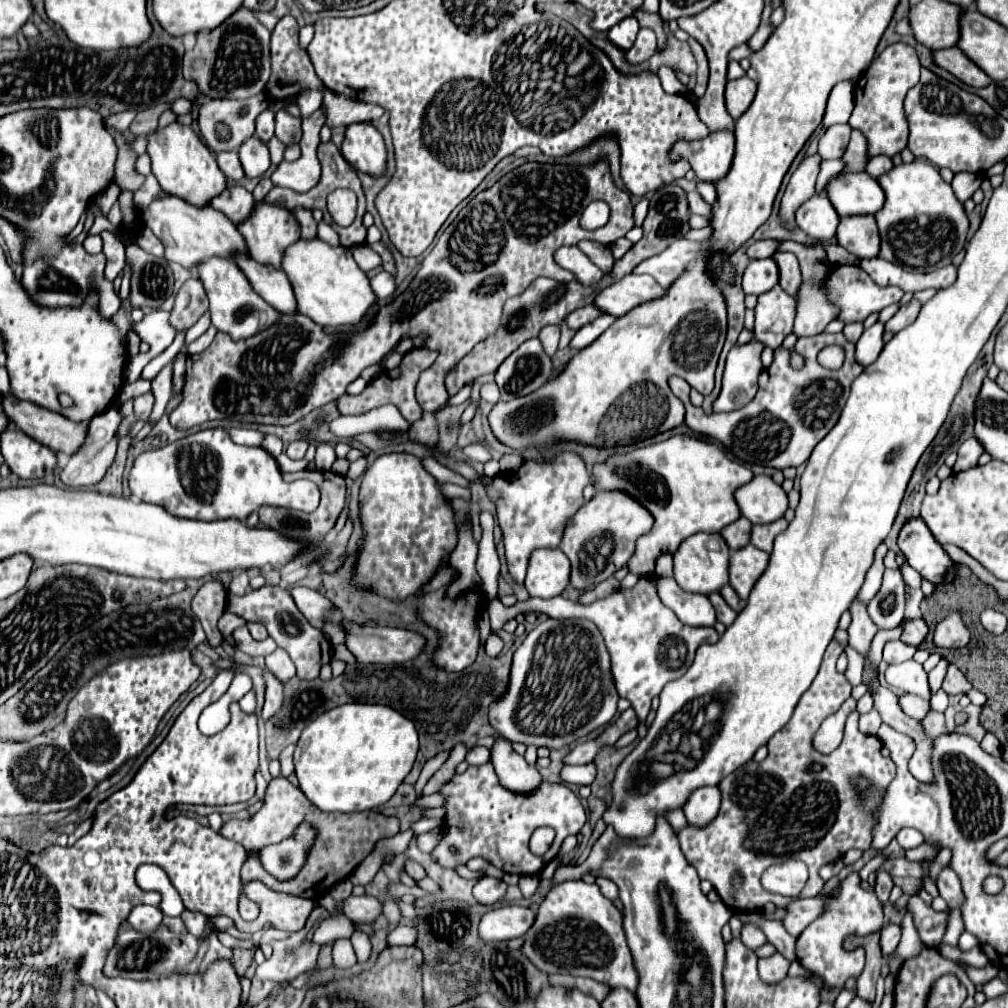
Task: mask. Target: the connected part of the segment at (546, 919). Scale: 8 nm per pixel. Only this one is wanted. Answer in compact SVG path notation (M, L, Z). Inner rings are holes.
M582 879L558 885L552 895L554 897L546 897L542 901L532 929L524 935L520 953L548 975L562 973L588 977L612 989L624 987L634 991L640 979L624 939L622 913L614 907L614 903L600 893L596 883L588 885Z

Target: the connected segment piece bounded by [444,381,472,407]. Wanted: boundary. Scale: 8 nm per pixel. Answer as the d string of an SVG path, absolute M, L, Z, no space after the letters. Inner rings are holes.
M472 381L470 383L466 383L462 389L455 395L448 399L448 403L444 407L448 405L459 405L464 403L464 401L468 400L472 393Z

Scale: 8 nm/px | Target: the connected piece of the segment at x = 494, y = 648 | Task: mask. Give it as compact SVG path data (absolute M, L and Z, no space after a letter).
M491 633L485 643L484 649L488 656L495 657L501 652L503 646L503 640L499 636Z

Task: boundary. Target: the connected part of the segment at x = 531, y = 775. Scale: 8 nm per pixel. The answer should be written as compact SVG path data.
M494 737L492 763L500 783L516 793L530 793L542 783L536 767L530 767L522 755L512 749L512 741L504 737Z

